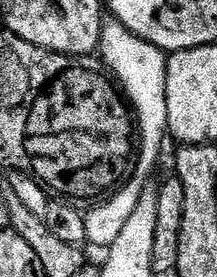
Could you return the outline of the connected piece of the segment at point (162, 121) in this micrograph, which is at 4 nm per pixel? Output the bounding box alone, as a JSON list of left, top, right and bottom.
[98,23,168,176]

